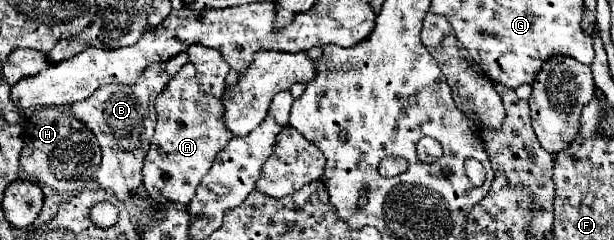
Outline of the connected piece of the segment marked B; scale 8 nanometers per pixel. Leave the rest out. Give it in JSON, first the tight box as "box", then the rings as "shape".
{"box":[70,50,188,202],"shape":[[[184,50],[166,62],[146,66],[146,70],[140,74],[136,84],[102,86],[90,98],[74,104],[70,110],[98,138],[98,144],[102,148],[98,182],[104,190],[114,192],[120,202],[134,196],[138,192],[138,188],[142,186],[142,162],[148,152],[148,144],[152,140],[154,126],[156,126],[154,100],[186,62],[188,62],[188,54]]]}

